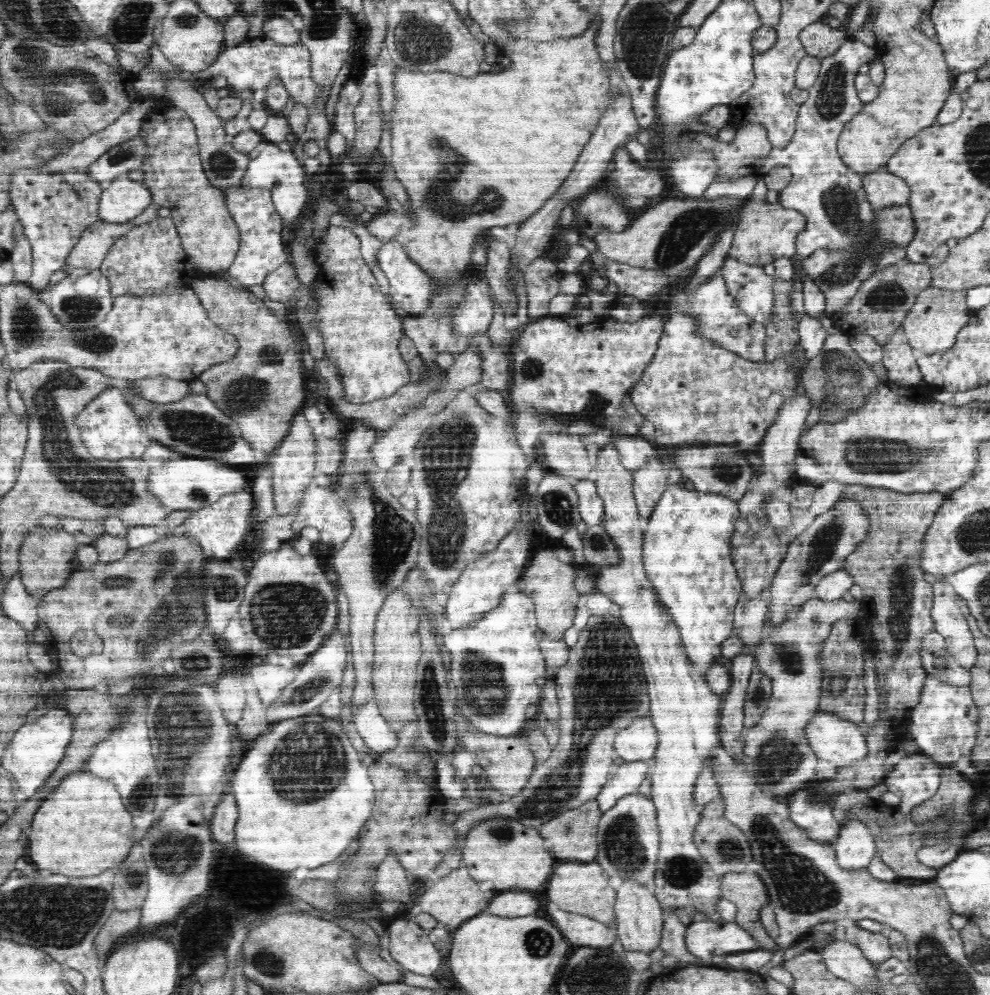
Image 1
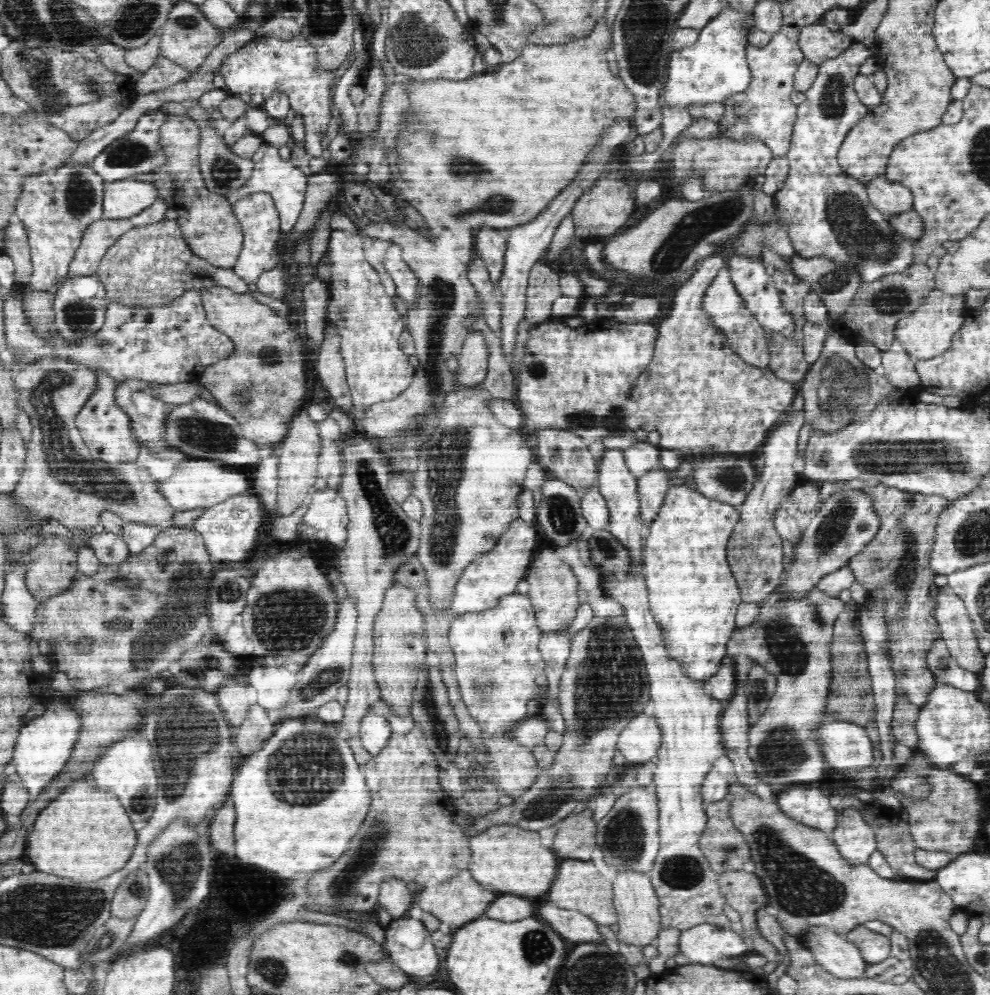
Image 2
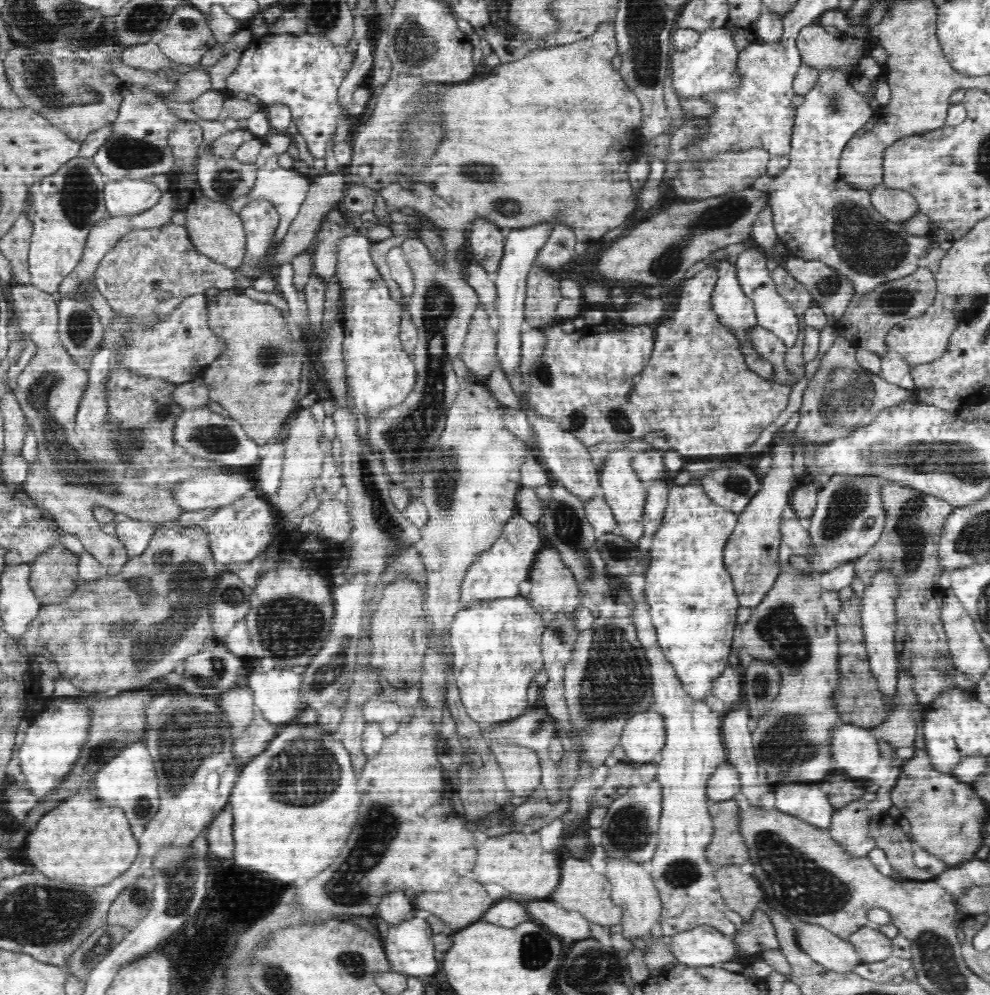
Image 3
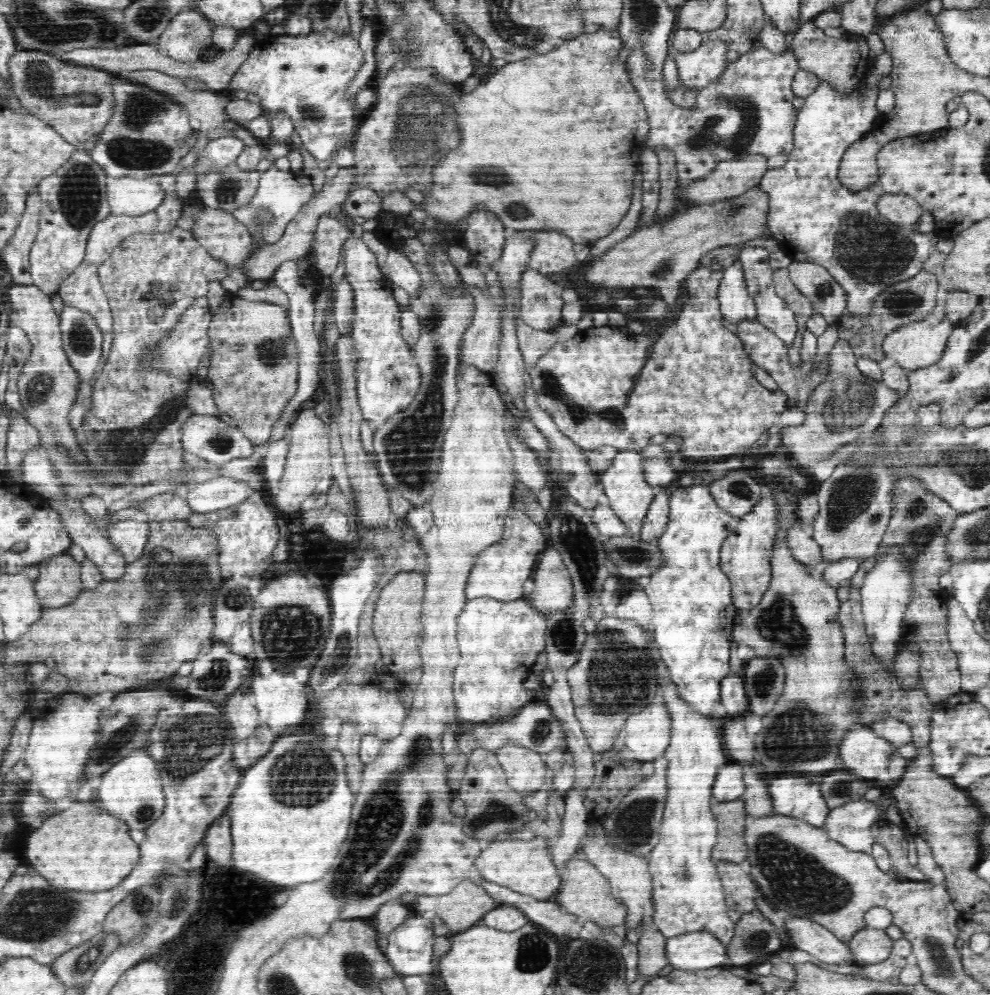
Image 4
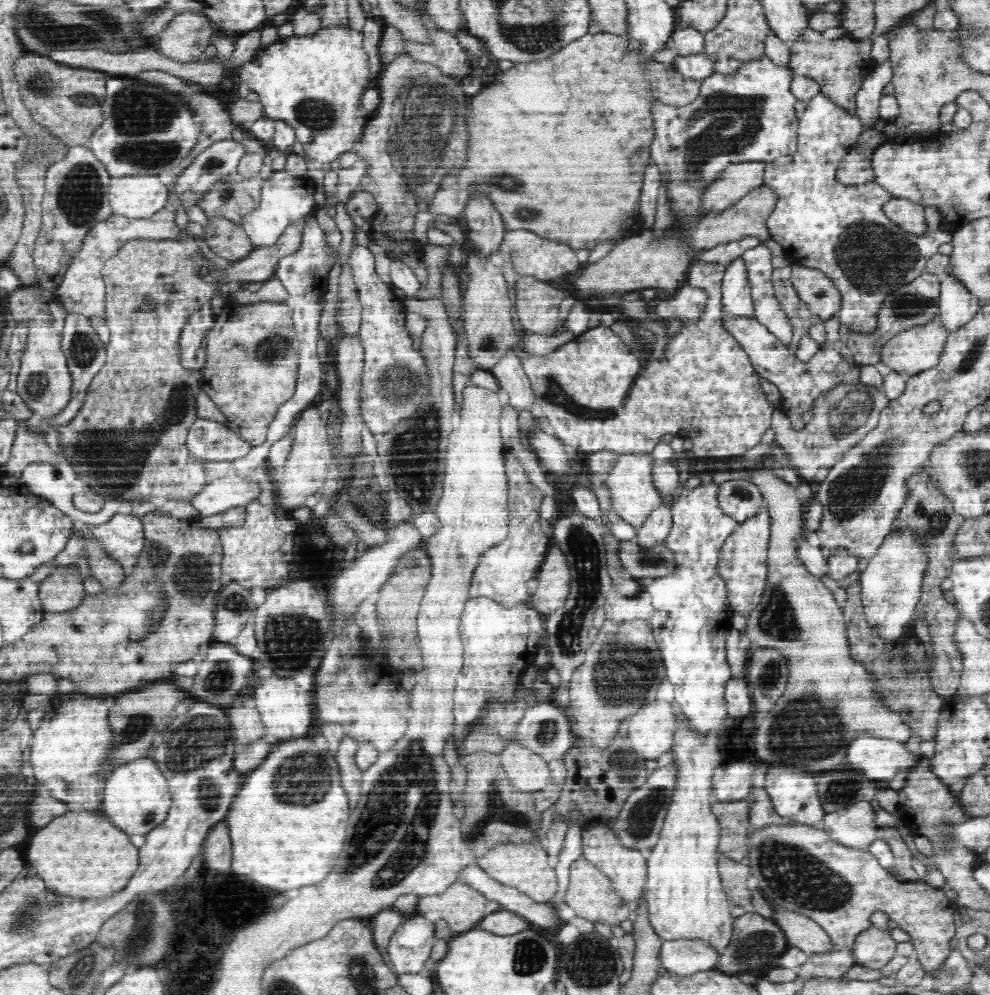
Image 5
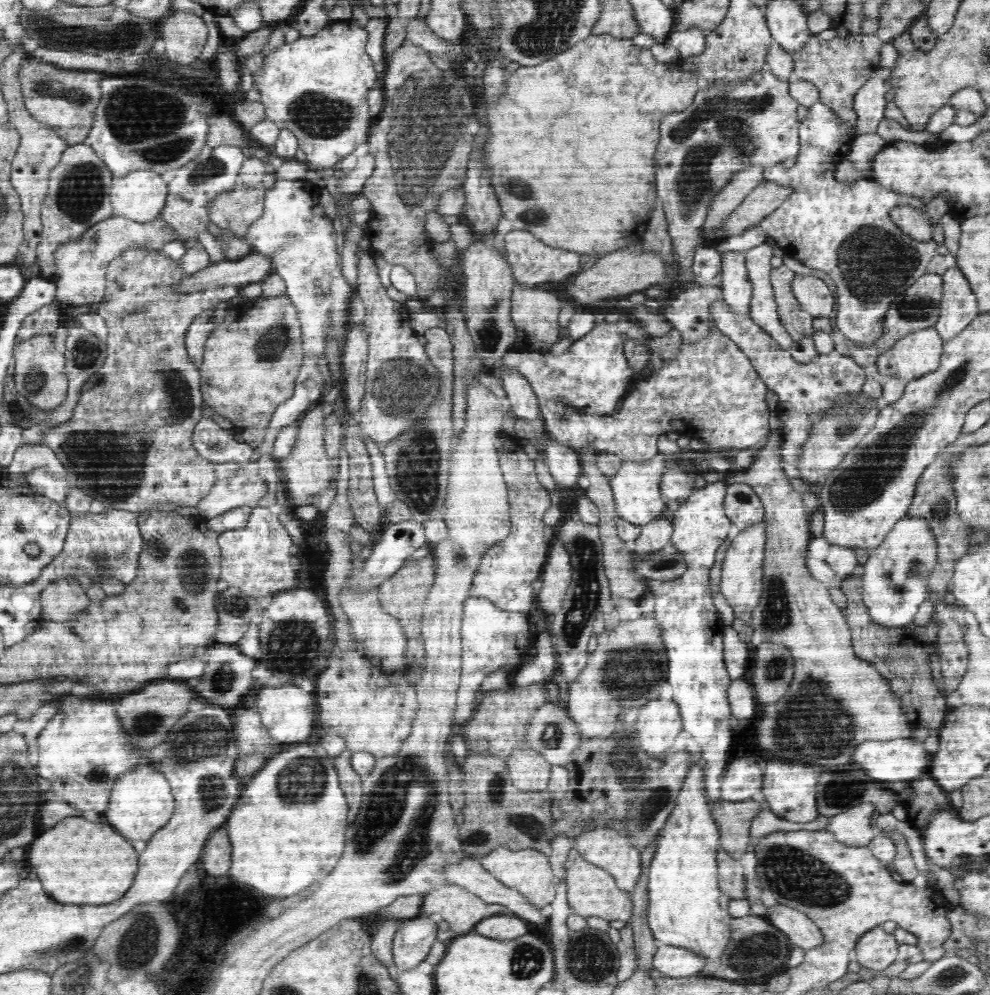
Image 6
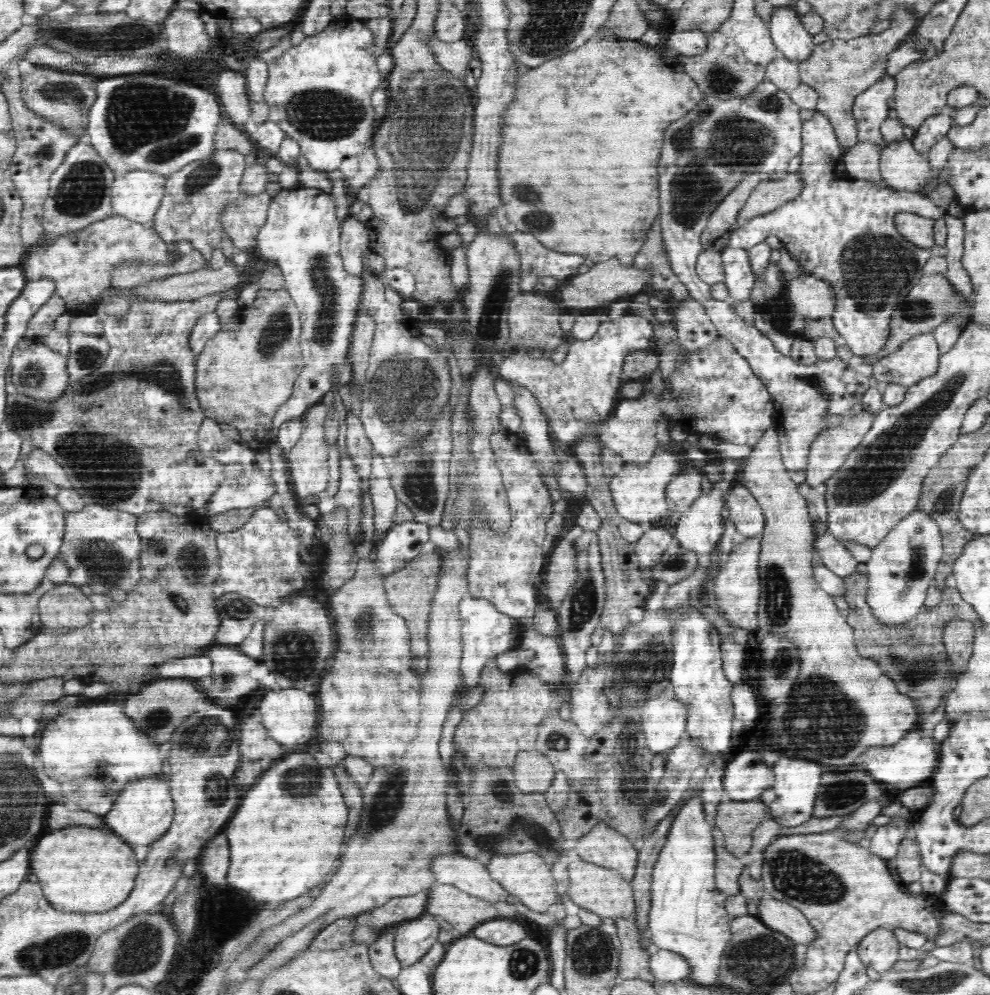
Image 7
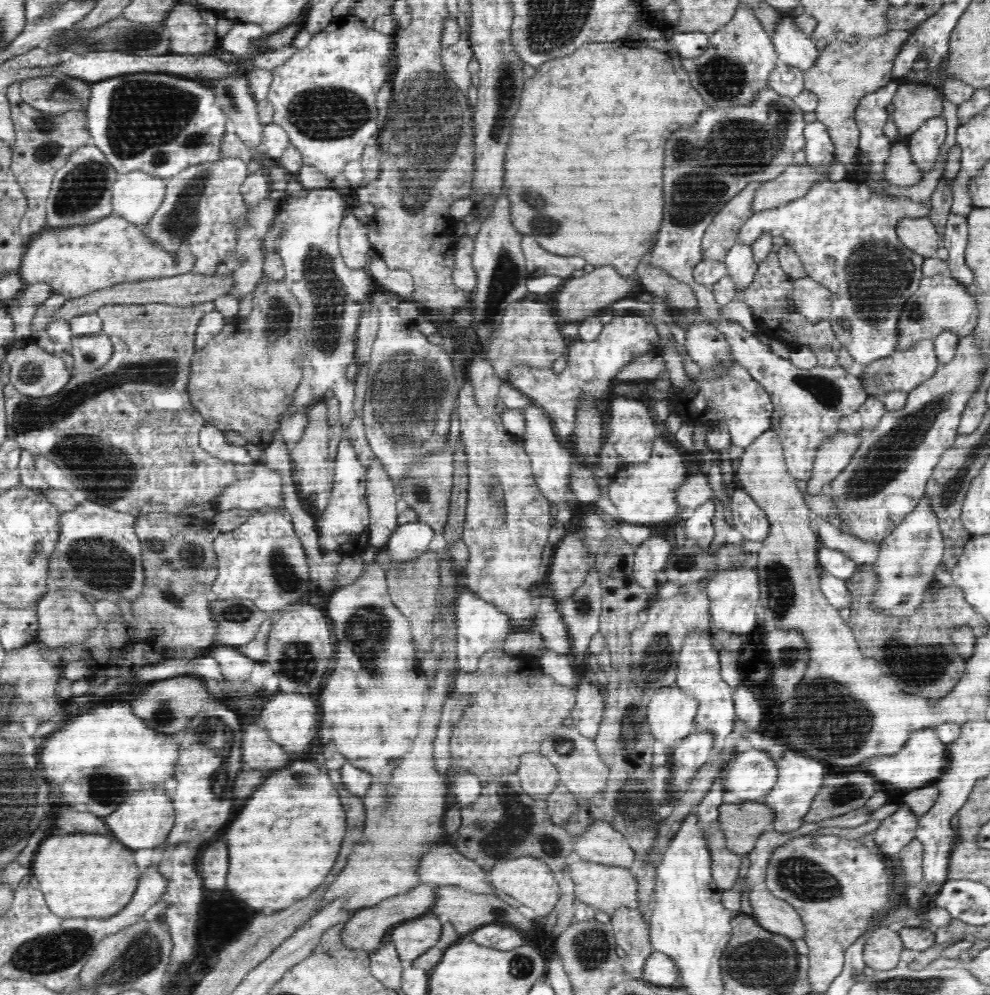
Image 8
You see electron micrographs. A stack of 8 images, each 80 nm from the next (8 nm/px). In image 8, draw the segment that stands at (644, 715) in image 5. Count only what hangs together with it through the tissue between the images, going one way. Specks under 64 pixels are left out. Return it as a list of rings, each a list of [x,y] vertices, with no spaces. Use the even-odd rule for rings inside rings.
[[[662,688],[647,707],[650,738],[662,742],[662,746],[674,746],[694,731],[698,701],[678,688]]]

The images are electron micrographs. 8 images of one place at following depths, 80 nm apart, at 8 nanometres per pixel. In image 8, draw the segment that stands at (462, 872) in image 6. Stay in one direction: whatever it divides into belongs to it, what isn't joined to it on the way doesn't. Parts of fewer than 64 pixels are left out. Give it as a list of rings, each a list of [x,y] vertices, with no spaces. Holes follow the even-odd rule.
[[[438,846],[422,854],[416,869],[420,882],[426,885],[462,886],[474,894],[492,894],[494,886],[486,874],[486,870],[478,868],[473,860],[468,860],[458,853],[454,846]]]

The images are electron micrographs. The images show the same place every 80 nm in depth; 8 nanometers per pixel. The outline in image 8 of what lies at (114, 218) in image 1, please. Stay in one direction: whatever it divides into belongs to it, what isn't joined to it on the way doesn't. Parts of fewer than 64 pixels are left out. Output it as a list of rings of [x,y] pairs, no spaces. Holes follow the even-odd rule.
[[[138,169],[119,175],[111,191],[114,214],[120,214],[134,225],[145,224],[162,204],[166,183],[165,179]]]

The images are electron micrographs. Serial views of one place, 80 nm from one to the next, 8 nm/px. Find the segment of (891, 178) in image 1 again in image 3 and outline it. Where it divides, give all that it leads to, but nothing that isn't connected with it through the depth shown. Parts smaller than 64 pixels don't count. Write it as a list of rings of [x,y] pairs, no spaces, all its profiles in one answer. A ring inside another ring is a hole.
[[[881,183],[870,190],[870,198],[873,207],[890,222],[901,225],[902,222],[919,213],[914,195],[906,190],[894,190]]]

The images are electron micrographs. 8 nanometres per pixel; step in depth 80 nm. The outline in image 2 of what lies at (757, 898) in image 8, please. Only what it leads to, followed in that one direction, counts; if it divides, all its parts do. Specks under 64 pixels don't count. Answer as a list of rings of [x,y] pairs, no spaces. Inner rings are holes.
[[[804,932],[804,944],[813,951],[814,958],[828,972],[838,978],[849,979],[865,976],[867,962],[860,949],[834,932]]]

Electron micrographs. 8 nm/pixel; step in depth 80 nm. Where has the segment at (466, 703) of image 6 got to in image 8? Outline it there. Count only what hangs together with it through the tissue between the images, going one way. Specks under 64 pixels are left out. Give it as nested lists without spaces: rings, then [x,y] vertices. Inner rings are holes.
[[[462,591],[456,604],[456,620],[458,620],[458,666],[464,672],[474,672],[478,668],[478,660],[484,652],[502,646],[502,640],[508,636],[510,628],[506,628],[506,616],[490,602],[480,600],[478,596]]]

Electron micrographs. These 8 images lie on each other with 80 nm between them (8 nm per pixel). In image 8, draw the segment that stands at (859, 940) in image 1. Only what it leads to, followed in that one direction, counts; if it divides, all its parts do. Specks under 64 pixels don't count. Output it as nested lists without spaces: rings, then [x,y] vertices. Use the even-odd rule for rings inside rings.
[[[878,927],[863,944],[863,959],[866,966],[870,966],[874,971],[892,970],[898,966],[900,952],[904,948],[898,931],[889,927]]]

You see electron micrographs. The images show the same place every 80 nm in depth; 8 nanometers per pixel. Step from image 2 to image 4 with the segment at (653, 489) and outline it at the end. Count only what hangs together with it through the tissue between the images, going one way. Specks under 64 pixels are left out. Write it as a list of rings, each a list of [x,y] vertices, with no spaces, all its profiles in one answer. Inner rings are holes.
[[[656,487],[654,489],[654,498],[648,510],[647,516],[642,525],[638,538],[646,542],[654,542],[666,530],[669,518],[669,498],[664,488]]]

